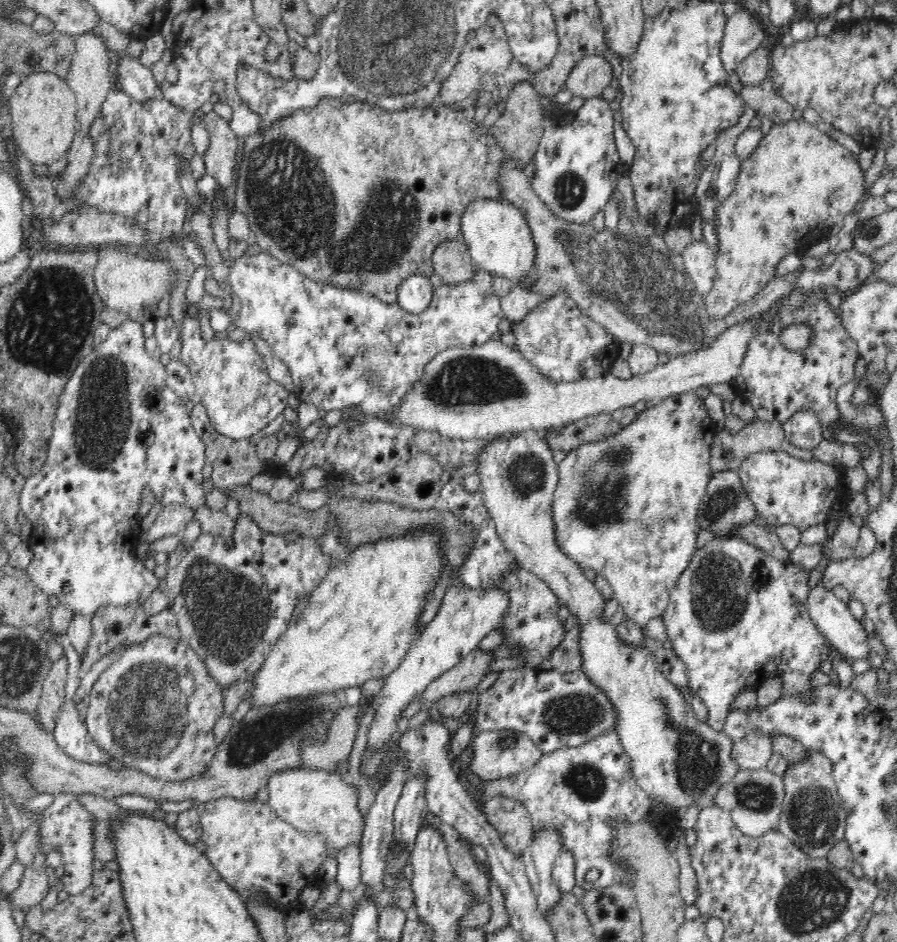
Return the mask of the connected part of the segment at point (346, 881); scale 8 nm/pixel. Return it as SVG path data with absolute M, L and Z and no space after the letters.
M352 843L340 849L336 856L337 875L335 880L341 891L352 891L361 883L360 848L360 843Z

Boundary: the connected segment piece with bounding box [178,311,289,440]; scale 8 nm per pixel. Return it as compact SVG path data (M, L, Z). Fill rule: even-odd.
M193 311L186 313L181 326L182 352L178 360L189 367L196 398L206 409L212 428L232 440L255 437L287 407L288 390L270 378L266 363L249 338L240 342L228 338L204 340L200 319Z

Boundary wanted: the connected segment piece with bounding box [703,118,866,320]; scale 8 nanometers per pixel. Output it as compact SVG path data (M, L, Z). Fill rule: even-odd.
M804 119L774 123L752 154L742 161L736 186L716 207L714 231L719 241L713 288L703 300L711 319L722 320L739 305L751 300L776 277L776 266L787 254L805 250L814 236L842 223L855 204L865 198L864 172L858 159L842 144Z

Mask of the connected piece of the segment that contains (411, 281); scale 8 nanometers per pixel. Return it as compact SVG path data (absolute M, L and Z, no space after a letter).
M414 274L406 278L397 290L397 304L408 313L424 313L432 301L433 290L428 277Z

